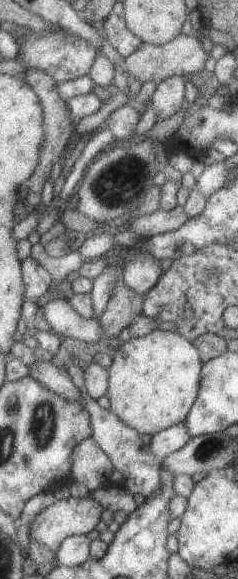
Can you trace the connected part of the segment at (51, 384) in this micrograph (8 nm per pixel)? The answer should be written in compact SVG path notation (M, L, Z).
M36 360L28 366L28 374L47 388L54 390L57 394L64 396L70 401L77 401L84 406L81 391L72 381L69 369L58 367L51 361Z

